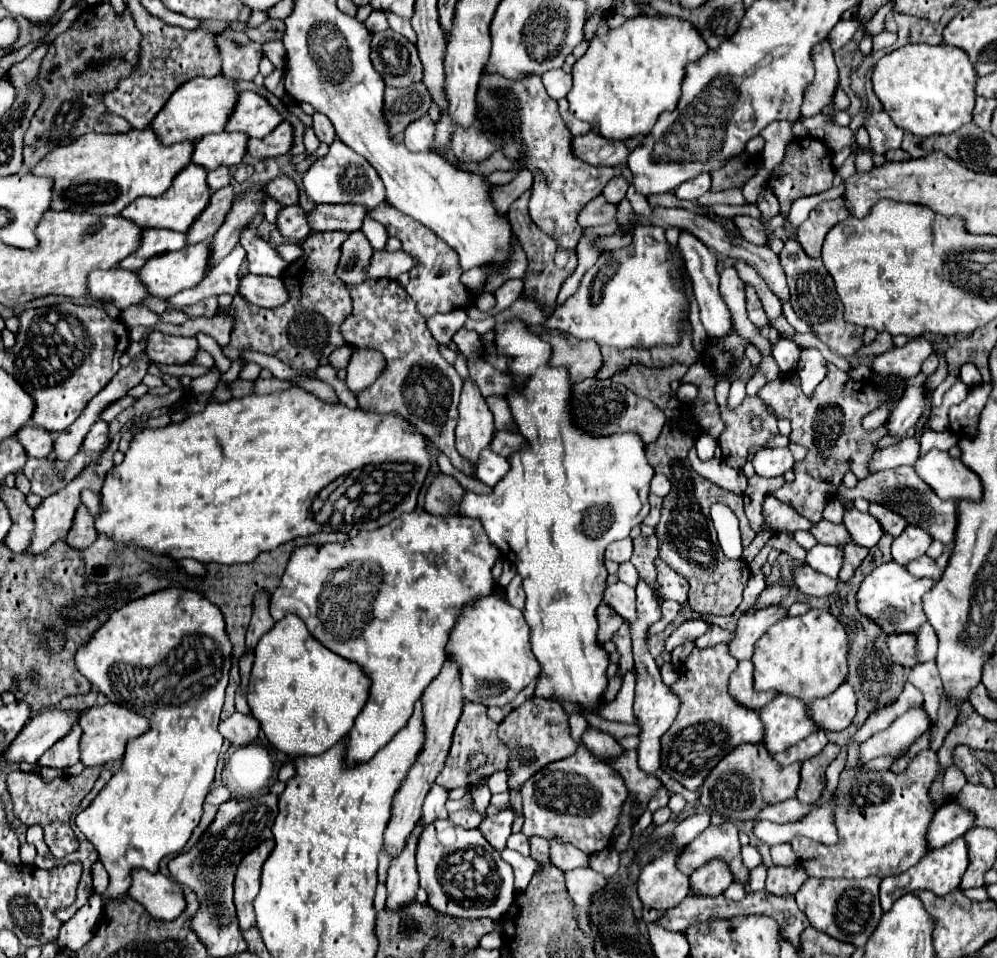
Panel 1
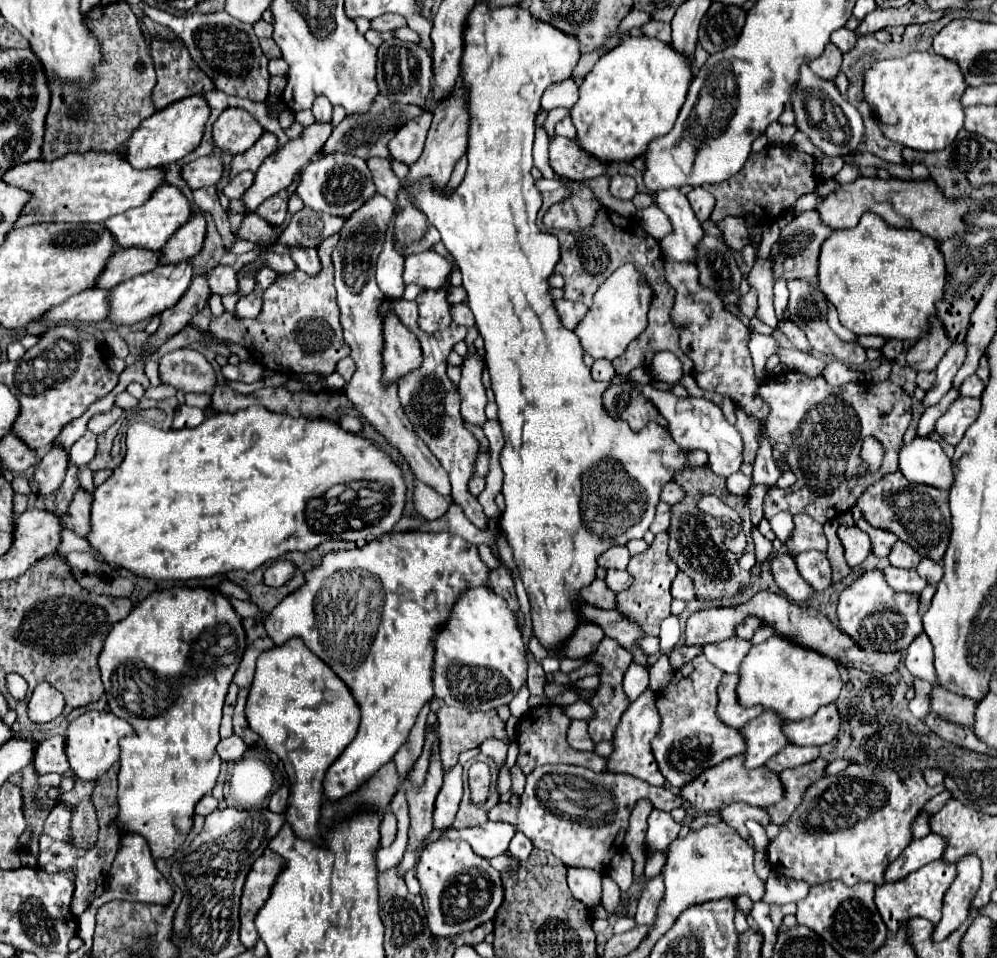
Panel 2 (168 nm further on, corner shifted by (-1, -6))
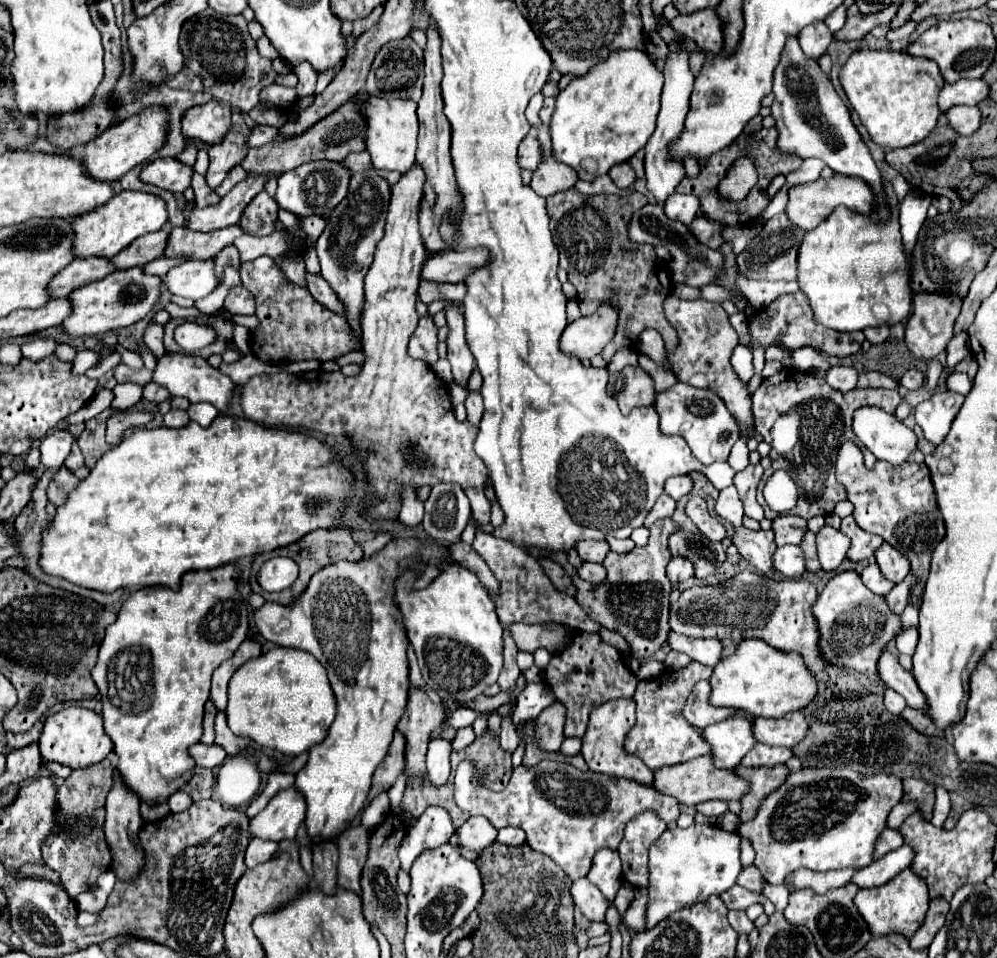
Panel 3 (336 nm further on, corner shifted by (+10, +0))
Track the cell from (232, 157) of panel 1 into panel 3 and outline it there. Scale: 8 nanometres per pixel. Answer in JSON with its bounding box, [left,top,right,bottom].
[140,157,194,193]

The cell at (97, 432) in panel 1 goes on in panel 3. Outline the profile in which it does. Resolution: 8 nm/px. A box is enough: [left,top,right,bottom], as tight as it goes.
[40,429,76,467]

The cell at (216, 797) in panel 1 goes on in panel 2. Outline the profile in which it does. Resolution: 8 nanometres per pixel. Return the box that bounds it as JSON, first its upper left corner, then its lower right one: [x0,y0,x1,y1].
[195,793,219,815]

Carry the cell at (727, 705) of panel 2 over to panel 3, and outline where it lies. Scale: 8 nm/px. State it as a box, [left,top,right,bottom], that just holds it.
[684,681,738,729]

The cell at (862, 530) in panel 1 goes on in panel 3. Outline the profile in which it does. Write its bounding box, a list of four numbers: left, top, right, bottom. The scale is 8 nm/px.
[818,525,850,571]

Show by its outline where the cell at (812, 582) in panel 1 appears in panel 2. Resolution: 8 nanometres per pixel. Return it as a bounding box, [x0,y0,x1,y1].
[769,555,815,603]

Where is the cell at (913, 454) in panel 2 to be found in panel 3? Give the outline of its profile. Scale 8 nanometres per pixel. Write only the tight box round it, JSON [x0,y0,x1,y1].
[852,407,918,467]

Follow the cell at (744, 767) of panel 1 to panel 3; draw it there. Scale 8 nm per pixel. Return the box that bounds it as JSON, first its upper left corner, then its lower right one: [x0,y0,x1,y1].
[654,757,750,807]

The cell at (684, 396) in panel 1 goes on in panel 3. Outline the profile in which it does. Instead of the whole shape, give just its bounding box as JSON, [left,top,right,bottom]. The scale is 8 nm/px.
[638,355,676,393]

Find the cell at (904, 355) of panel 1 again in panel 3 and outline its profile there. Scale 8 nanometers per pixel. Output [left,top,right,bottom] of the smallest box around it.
[906,293,962,361]

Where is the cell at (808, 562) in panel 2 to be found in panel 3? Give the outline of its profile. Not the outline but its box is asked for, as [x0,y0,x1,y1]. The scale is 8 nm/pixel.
[774,545,806,579]

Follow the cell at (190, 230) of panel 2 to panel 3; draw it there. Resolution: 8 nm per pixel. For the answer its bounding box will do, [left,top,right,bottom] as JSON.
[112,229,168,269]

